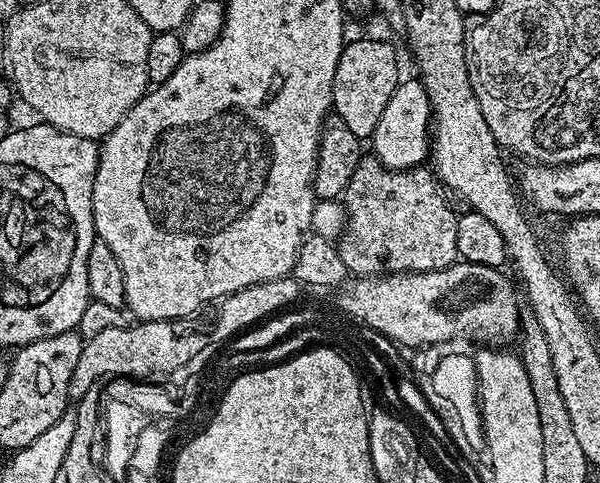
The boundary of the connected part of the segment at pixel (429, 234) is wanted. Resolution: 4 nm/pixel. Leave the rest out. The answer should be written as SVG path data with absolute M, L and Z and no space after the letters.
M372 155L362 156L361 162L355 167L355 175L351 175L351 183L347 183L343 194L343 204L345 207L345 228L339 238L337 250L343 259L346 270L350 274L357 277L383 277L387 273L426 273L427 271L435 271L453 264L458 260L457 244L455 243L455 231L457 230L458 214L453 213L453 209L449 206L450 198L447 196L447 190L444 185L437 179L437 174L429 167L417 167L411 169L389 169Z

